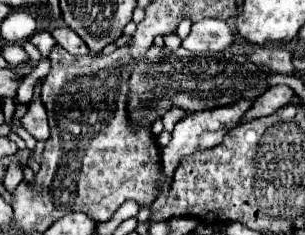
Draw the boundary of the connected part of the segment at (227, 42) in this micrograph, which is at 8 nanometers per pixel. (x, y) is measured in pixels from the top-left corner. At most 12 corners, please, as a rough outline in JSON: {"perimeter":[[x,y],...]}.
{"perimeter":[[216,17],[192,25],[182,47],[192,53],[226,51],[234,29]]}

